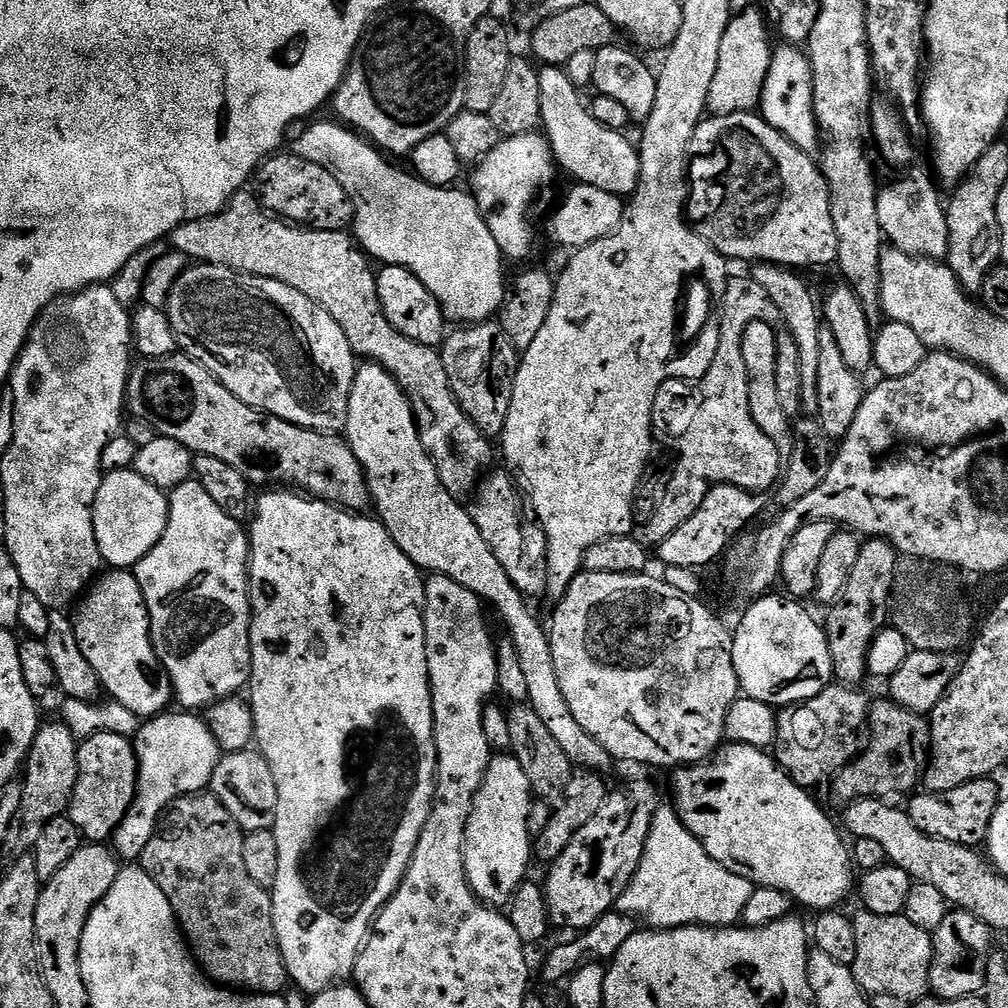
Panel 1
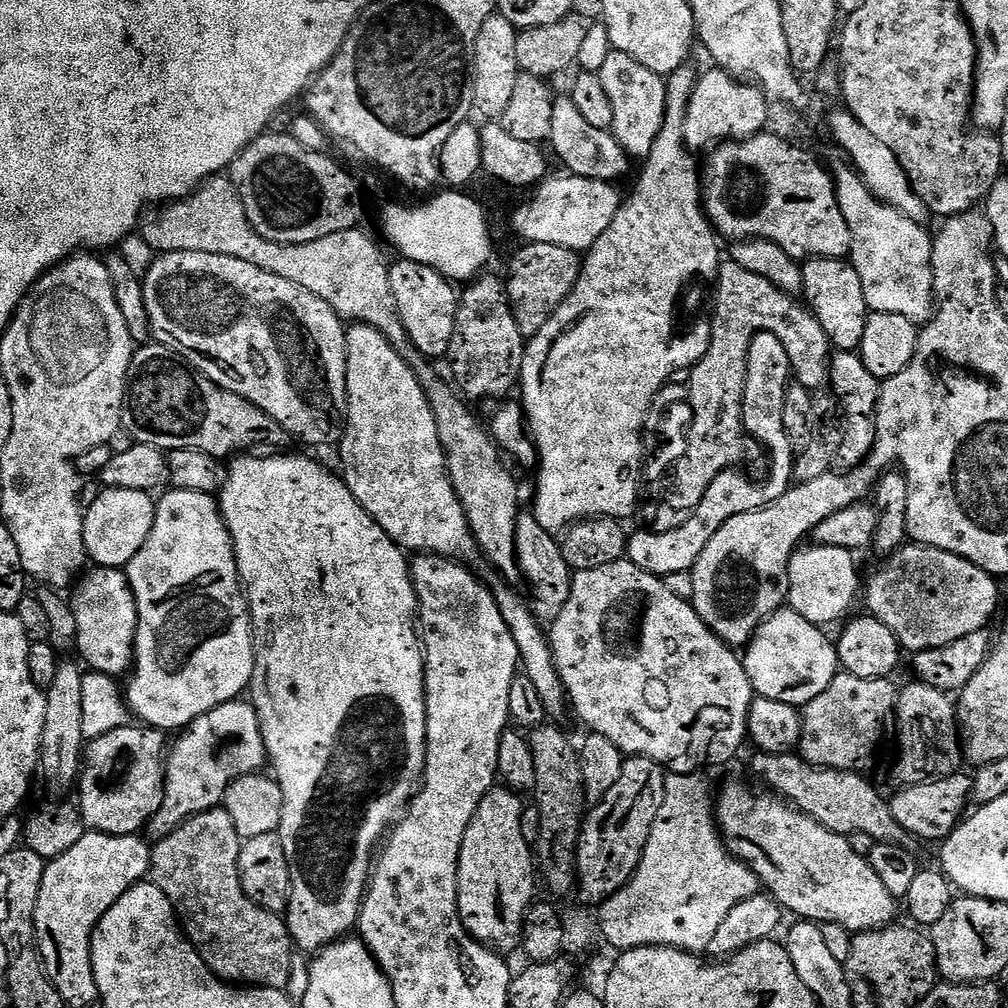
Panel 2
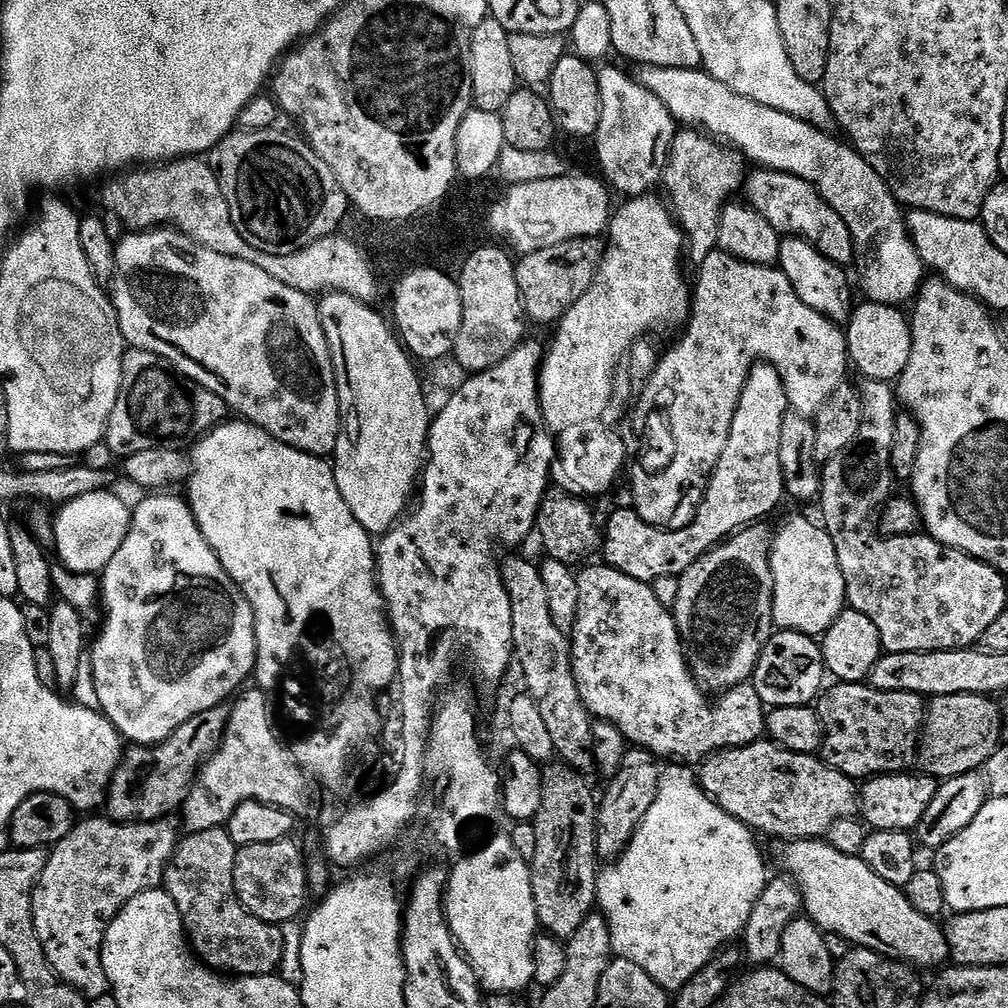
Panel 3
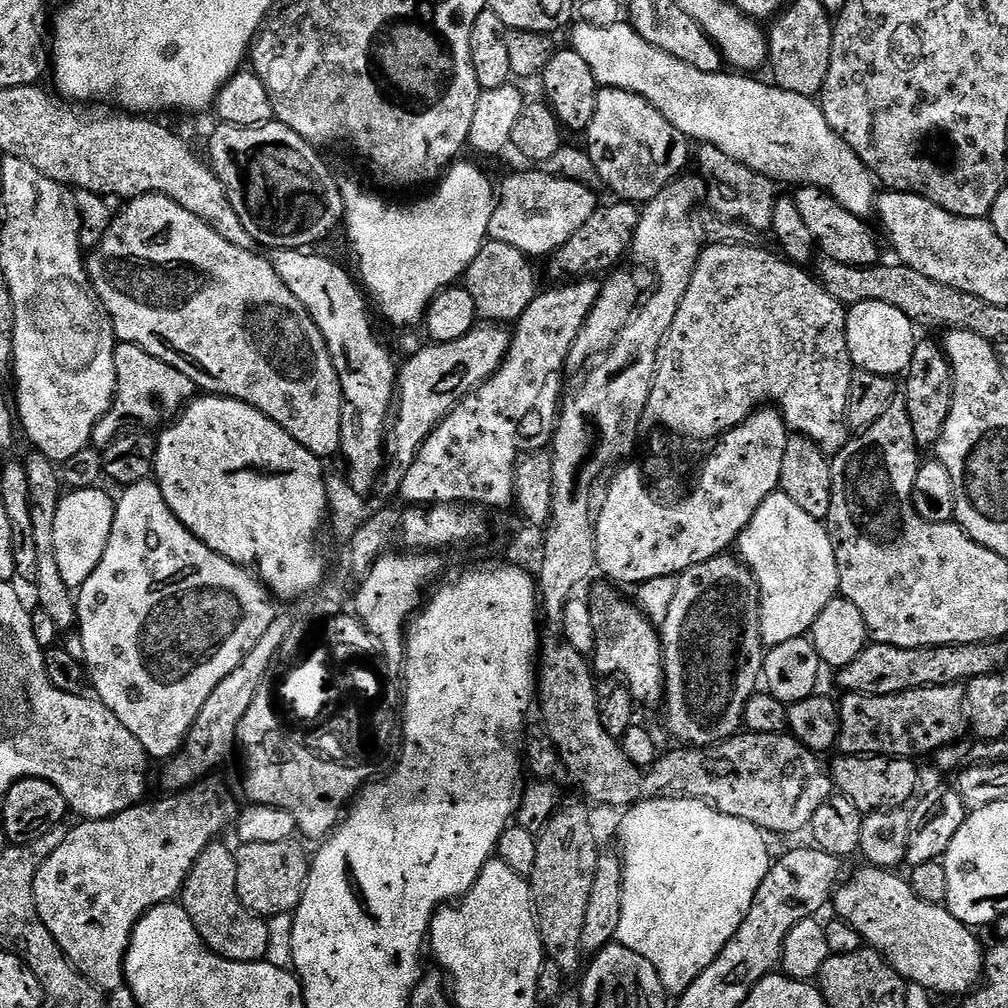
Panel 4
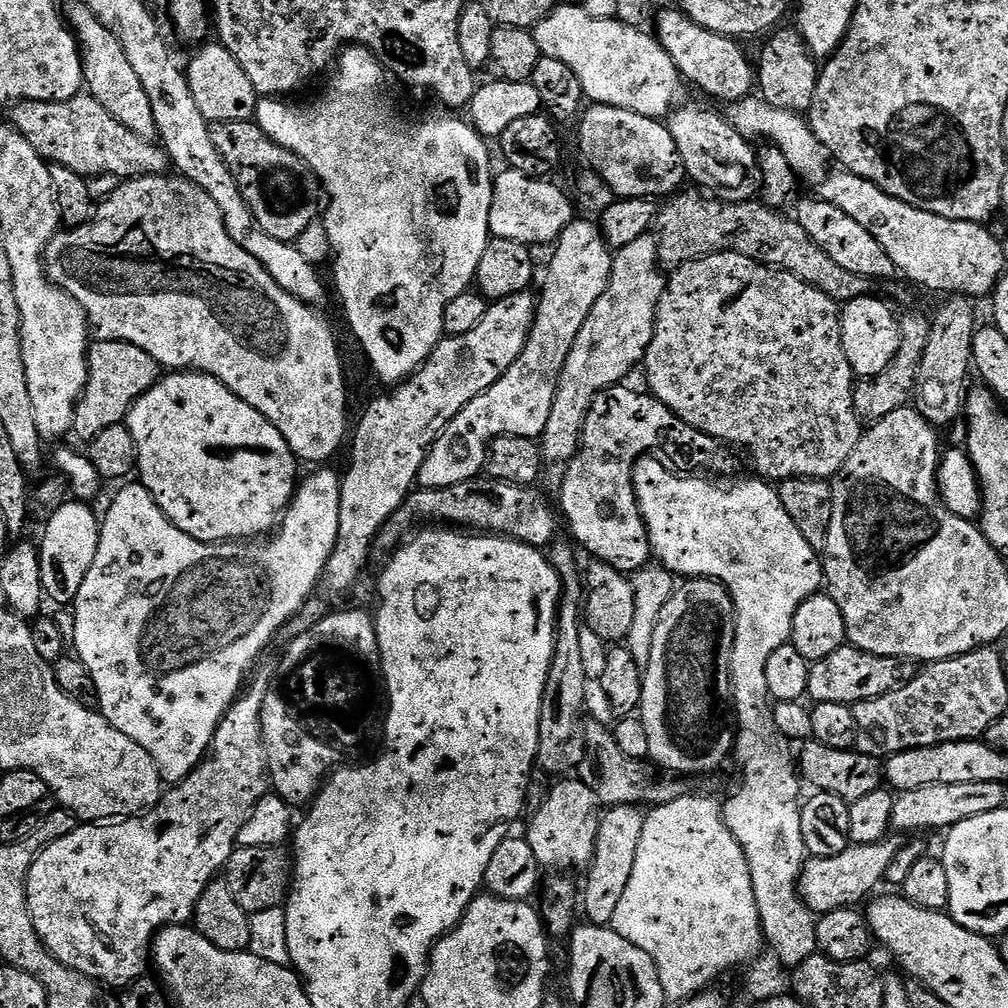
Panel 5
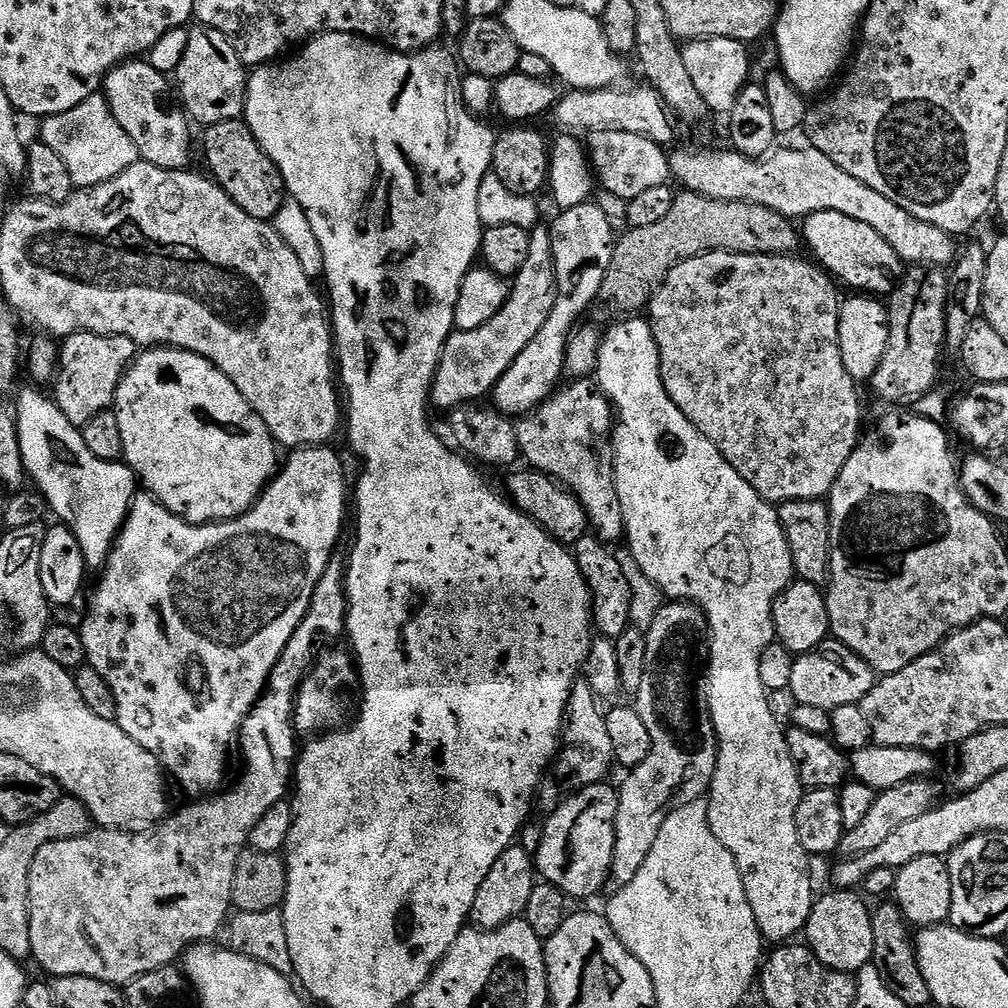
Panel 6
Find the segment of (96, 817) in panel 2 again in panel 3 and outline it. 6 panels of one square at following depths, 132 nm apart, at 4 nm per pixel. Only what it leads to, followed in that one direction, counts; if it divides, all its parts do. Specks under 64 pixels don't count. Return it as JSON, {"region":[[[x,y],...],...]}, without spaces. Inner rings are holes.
{"region":[[[227,707],[211,708],[178,726],[178,730],[174,730],[161,744],[129,747],[108,787],[107,819],[117,820],[119,824],[145,824],[171,817],[171,812],[175,808],[177,811],[188,797],[188,790],[201,764],[220,747],[224,731],[228,729],[229,715]]]}

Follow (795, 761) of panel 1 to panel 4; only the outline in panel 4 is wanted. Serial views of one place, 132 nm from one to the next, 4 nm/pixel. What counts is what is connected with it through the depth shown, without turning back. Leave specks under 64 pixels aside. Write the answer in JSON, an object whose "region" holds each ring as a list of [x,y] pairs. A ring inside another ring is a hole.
{"region":[[[959,684],[937,688],[912,688],[889,696],[863,696],[857,692],[839,701],[838,748],[845,756],[917,758],[955,745],[968,724],[966,692]]]}

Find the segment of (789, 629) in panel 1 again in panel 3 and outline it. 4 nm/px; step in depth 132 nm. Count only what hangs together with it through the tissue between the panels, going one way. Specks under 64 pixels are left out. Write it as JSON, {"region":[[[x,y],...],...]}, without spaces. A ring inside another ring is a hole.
{"region":[[[780,630],[768,639],[768,644],[758,658],[754,683],[765,706],[769,709],[785,708],[811,705],[825,687],[824,676],[826,669],[820,644],[813,637],[803,636],[801,632]]]}

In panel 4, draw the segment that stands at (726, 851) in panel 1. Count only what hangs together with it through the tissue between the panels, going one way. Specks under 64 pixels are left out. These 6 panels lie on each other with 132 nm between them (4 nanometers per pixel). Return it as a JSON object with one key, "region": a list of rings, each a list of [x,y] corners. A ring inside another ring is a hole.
{"region":[[[864,866],[849,884],[841,883],[835,889],[835,915],[859,934],[871,951],[879,952],[908,984],[957,998],[973,991],[984,975],[986,955],[976,941],[977,933],[951,916],[947,907],[919,900],[907,879],[896,875],[900,874]]]}

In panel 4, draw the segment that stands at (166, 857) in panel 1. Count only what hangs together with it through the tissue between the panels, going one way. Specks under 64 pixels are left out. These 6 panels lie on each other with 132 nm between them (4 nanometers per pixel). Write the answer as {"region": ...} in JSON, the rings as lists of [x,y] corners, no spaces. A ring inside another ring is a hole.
{"region":[[[221,842],[204,849],[194,862],[179,893],[179,903],[186,910],[192,928],[209,952],[224,960],[259,964],[265,959],[268,946],[268,925],[259,916],[244,911],[236,899],[236,857],[233,849]]]}

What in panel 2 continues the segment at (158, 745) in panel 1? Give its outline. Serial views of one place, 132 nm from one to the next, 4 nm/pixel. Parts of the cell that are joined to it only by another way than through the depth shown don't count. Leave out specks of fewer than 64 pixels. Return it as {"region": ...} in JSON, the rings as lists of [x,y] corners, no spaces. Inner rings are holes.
{"region":[[[237,698],[202,714],[179,733],[164,765],[162,806],[148,821],[146,836],[155,842],[166,838],[178,825],[211,808],[221,807],[224,791],[239,776],[251,776],[265,767],[268,751],[258,730],[258,714],[251,703]]]}

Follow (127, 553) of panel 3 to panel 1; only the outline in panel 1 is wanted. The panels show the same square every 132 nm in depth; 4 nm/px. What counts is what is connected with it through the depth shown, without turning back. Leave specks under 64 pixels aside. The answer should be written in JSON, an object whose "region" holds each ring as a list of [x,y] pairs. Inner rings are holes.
{"region":[[[196,479],[187,480],[171,489],[168,496],[168,521],[166,522],[166,530],[162,534],[162,538],[158,538],[158,546],[154,546],[154,550],[150,550],[150,554],[146,554],[146,558],[142,558],[136,564],[134,569],[138,578],[138,586],[142,586],[144,591],[144,601],[148,607],[148,617],[150,618],[150,626],[152,627],[152,645],[156,651],[156,657],[164,666],[165,672],[172,680],[172,690],[175,699],[180,700],[179,707],[184,710],[204,710],[208,705],[215,704],[218,700],[226,700],[237,695],[236,692],[240,687],[247,685],[252,678],[252,643],[250,642],[250,626],[252,625],[252,601],[250,599],[250,581],[248,578],[248,558],[250,555],[250,545],[248,542],[248,532],[245,525],[239,520],[235,520],[232,516],[227,516],[222,510],[222,506],[218,506],[218,502],[214,502],[214,498],[210,498],[210,494],[206,491]]]}

